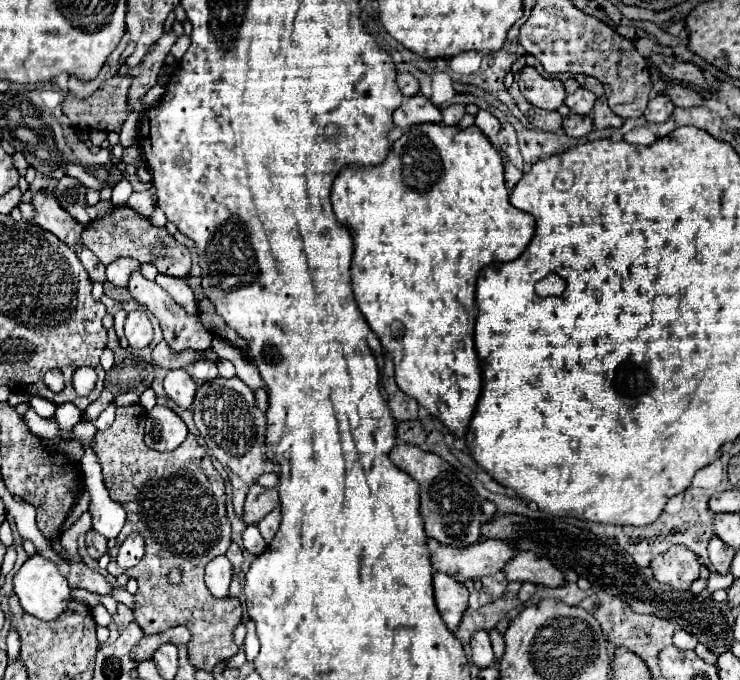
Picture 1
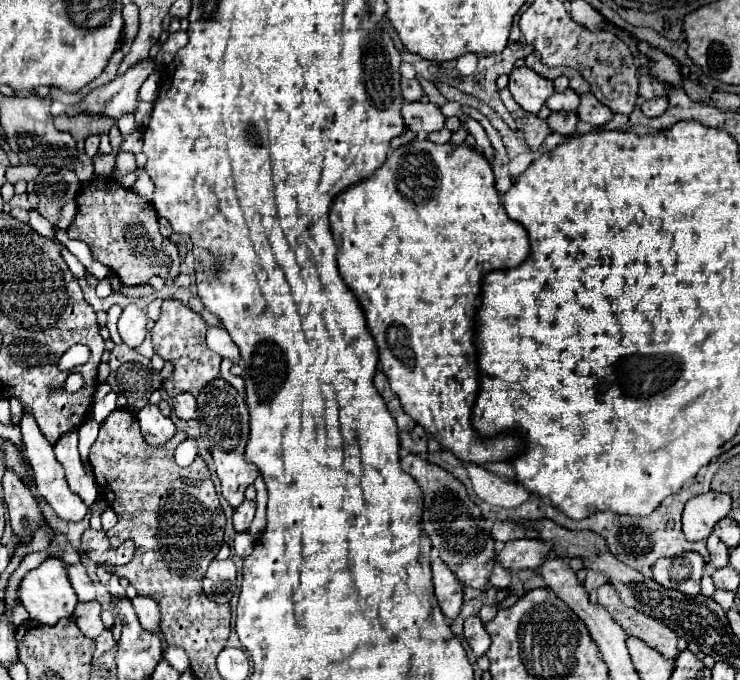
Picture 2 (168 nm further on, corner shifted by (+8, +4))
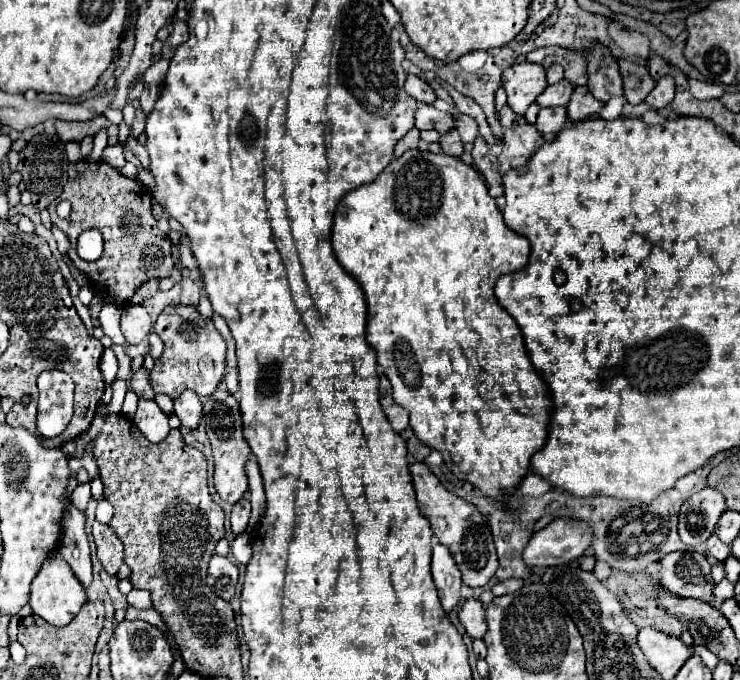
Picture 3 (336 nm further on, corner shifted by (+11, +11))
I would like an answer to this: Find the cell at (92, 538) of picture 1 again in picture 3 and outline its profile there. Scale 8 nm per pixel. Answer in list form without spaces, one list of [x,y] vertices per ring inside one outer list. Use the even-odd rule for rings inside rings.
[[[93,523],[93,539],[97,545],[97,559],[103,565],[103,569],[109,575],[115,575],[119,567],[123,565],[123,543],[121,539],[113,533],[109,525],[103,523]]]

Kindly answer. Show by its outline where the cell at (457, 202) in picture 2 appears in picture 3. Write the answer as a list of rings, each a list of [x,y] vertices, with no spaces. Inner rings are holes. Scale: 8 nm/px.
[[[409,149],[401,157],[393,159],[391,165],[387,165],[381,175],[367,183],[361,185],[353,191],[349,191],[337,205],[335,219],[333,219],[333,231],[331,231],[331,243],[333,243],[333,253],[341,267],[361,285],[367,301],[367,341],[369,345],[377,351],[377,363],[383,367],[387,379],[393,385],[393,399],[397,405],[405,407],[411,417],[411,427],[415,435],[427,445],[437,451],[441,451],[443,461],[447,467],[459,477],[461,481],[469,481],[477,489],[481,489],[483,495],[487,497],[497,497],[501,493],[511,493],[517,489],[517,483],[521,477],[525,477],[529,459],[533,453],[541,449],[541,445],[547,439],[547,421],[549,421],[549,409],[551,409],[551,399],[545,381],[539,377],[539,373],[533,369],[529,355],[523,345],[523,335],[513,321],[513,317],[499,305],[499,301],[493,295],[495,281],[499,275],[517,271],[527,265],[529,261],[529,241],[527,237],[513,233],[505,221],[503,215],[497,207],[497,201],[489,195],[487,183],[483,175],[473,167],[467,165],[463,159],[445,155],[445,153],[429,153],[421,149]]]

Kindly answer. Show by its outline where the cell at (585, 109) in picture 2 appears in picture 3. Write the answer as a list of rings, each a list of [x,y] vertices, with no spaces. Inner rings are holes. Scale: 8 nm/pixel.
[[[575,87],[571,101],[567,105],[567,115],[573,121],[581,121],[581,119],[589,119],[589,117],[597,117],[599,111],[603,109],[603,103],[597,101],[587,87]]]

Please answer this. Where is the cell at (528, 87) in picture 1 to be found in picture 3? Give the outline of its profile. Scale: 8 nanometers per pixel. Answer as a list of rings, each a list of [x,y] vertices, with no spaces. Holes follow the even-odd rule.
[[[537,63],[511,65],[509,69],[505,69],[501,81],[503,81],[503,87],[507,91],[507,103],[519,115],[525,115],[527,107],[547,87],[545,67],[537,65]]]

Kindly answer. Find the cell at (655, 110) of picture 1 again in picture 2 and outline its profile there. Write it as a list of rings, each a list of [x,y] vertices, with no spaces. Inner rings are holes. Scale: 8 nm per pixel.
[[[662,96],[662,98],[652,98],[652,100],[644,100],[642,102],[642,112],[648,116],[648,118],[656,118],[660,114],[664,114],[668,108],[668,98]]]

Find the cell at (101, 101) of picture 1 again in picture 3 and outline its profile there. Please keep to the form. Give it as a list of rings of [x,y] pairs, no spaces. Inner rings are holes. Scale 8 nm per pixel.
[[[99,115],[91,121],[83,121],[83,123],[77,123],[77,121],[55,121],[55,129],[57,129],[57,135],[67,143],[67,141],[81,141],[85,135],[95,135],[97,131],[105,129],[107,127],[107,117],[105,115]]]

